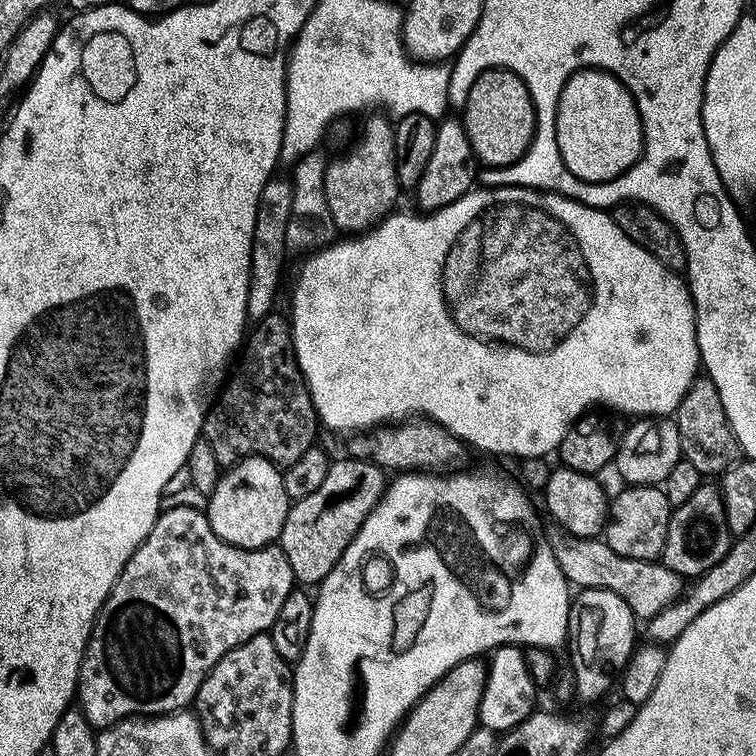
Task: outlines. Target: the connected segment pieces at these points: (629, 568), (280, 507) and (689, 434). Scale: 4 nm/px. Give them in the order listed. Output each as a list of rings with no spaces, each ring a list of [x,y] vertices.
[[[559,535],[551,537],[552,553],[569,585],[577,589],[610,590],[618,594],[618,598],[632,608],[637,621],[647,622],[654,618],[654,614],[662,614],[662,610],[669,608],[685,591],[685,577],[670,571],[663,562],[622,558],[622,554],[614,554],[614,550],[610,550],[610,546],[600,538]]]
[[[246,456],[221,475],[216,488],[206,500],[208,521],[226,542],[239,548],[267,548],[282,534],[290,499],[283,486],[284,473],[265,456]]]
[[[697,378],[692,381],[687,394],[676,407],[674,419],[680,439],[680,455],[700,471],[701,477],[719,477],[736,463],[740,447],[736,445],[730,422],[726,422],[726,410],[722,410],[722,398],[718,398],[718,389],[712,380]]]

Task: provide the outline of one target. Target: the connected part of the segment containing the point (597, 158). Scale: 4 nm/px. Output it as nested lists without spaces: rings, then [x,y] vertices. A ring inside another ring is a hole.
[[[586,68],[583,69],[582,76],[588,80],[580,80],[579,75],[574,75],[564,84],[562,94],[558,98],[558,106],[550,119],[553,123],[552,140],[557,146],[558,154],[566,162],[571,162],[573,165],[592,164],[590,173],[592,184],[601,185],[602,182],[612,181],[621,176],[626,170],[630,170],[630,166],[634,166],[634,162],[640,160],[644,150],[642,118],[638,114],[638,106],[630,90],[610,70]]]

